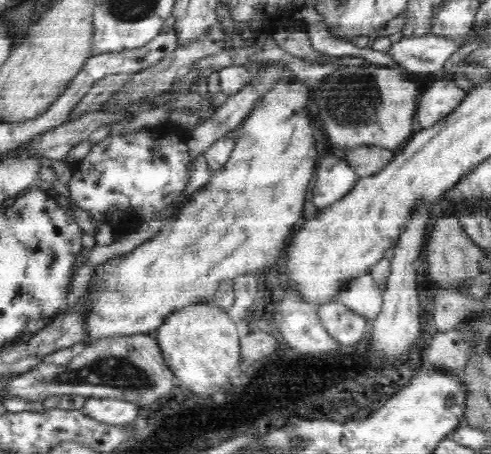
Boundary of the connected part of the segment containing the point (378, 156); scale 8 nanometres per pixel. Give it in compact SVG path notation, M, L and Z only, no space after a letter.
M349 147L344 149L345 162L353 167L359 178L377 174L393 157L396 152L381 147Z

